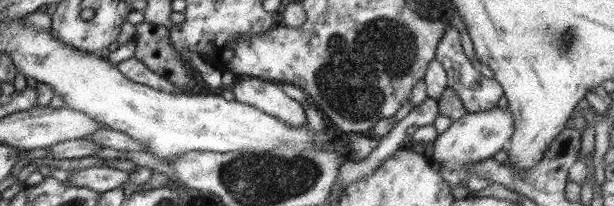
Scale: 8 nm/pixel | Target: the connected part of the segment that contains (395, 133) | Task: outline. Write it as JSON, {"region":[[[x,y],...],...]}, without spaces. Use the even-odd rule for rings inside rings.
{"region":[[[425,99],[423,103],[415,105],[415,109],[409,111],[407,117],[403,117],[391,131],[387,137],[379,139],[379,145],[359,163],[353,163],[351,159],[345,159],[341,165],[339,165],[339,175],[337,175],[337,183],[345,187],[349,187],[351,181],[359,181],[363,177],[369,177],[373,171],[377,171],[379,165],[383,165],[383,161],[393,155],[397,149],[405,147],[405,143],[409,141],[409,135],[405,133],[407,127],[411,125],[417,125],[417,127],[427,127],[435,121],[435,117],[439,117],[439,111],[437,111],[437,101],[435,99]]]}

